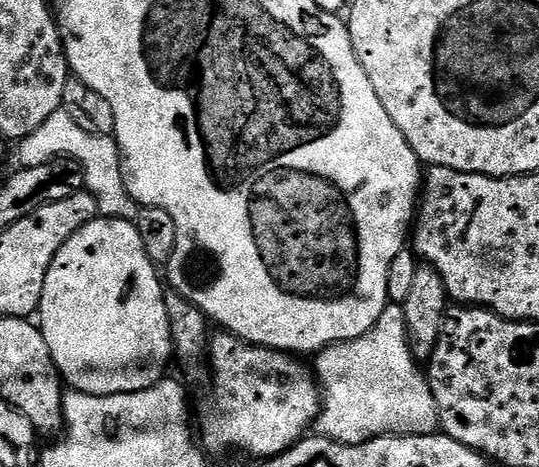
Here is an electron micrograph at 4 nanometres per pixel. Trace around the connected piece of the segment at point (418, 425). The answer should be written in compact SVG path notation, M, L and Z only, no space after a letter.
M392 303L386 305L383 315L379 315L375 327L371 327L367 335L359 335L359 339L340 341L338 345L329 345L316 354L315 361L315 376L323 402L321 414L315 422L316 432L320 436L330 437L344 445L358 445L376 437L431 433L438 428L435 395L431 395L428 376L409 350L405 310L402 306Z

